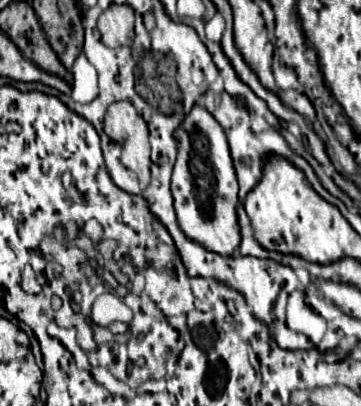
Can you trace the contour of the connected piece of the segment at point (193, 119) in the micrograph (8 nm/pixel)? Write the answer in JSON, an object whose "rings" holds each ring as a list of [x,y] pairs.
{"rings":[[[196,104],[176,132],[178,158],[172,172],[172,198],[180,230],[208,252],[234,256],[240,248],[238,226],[238,182],[220,124]]]}

